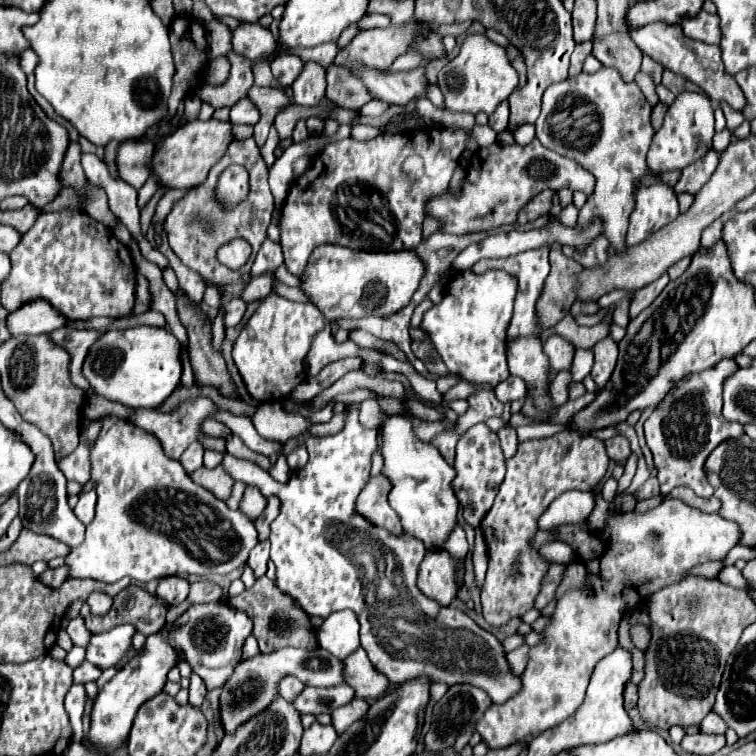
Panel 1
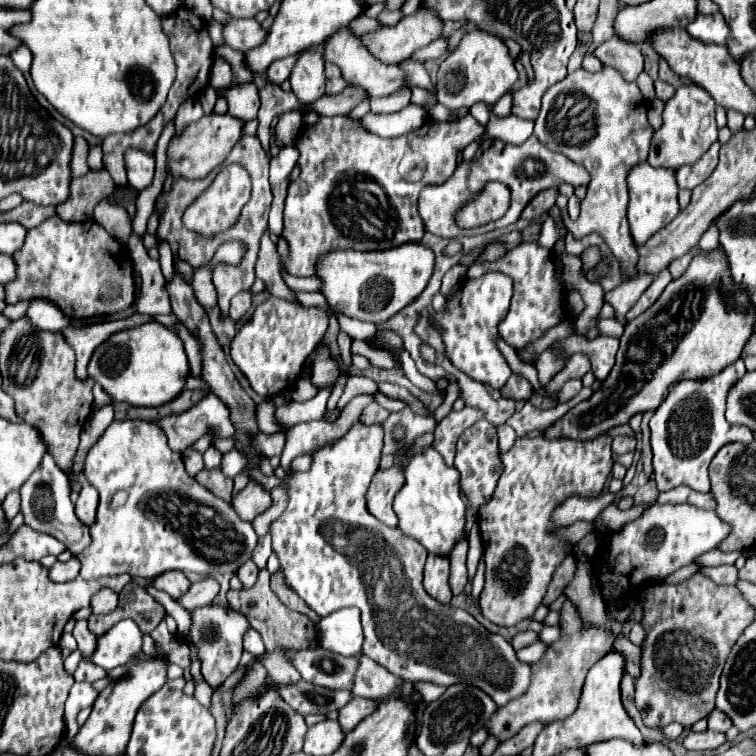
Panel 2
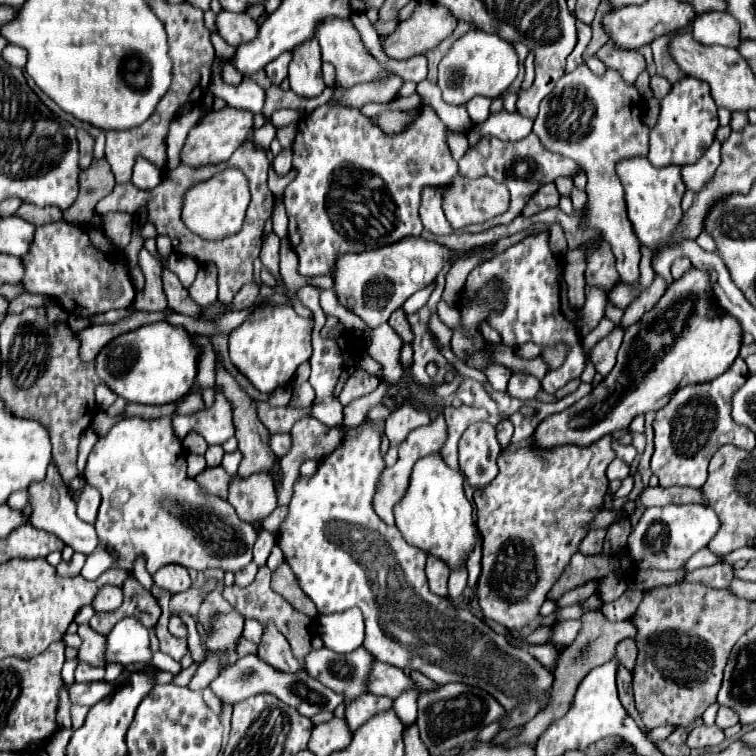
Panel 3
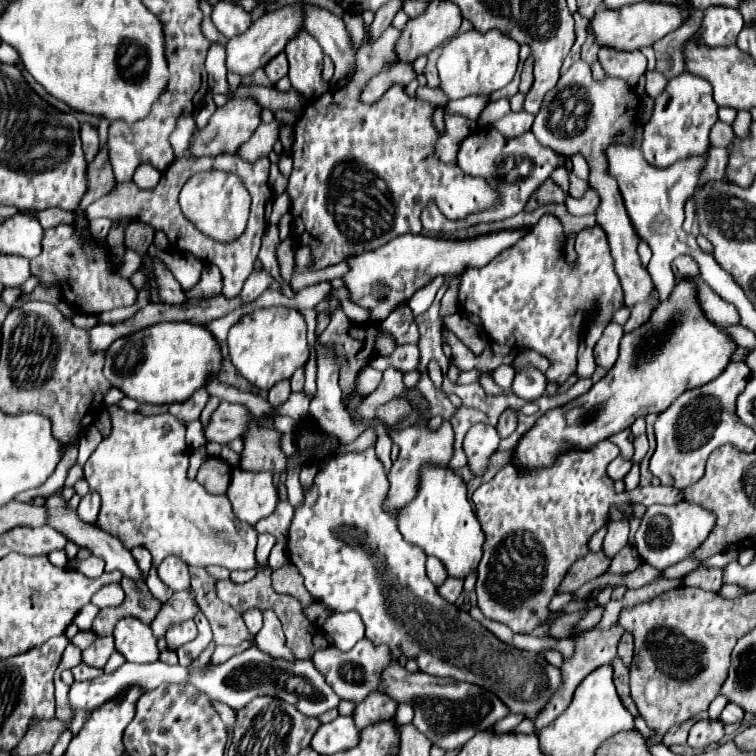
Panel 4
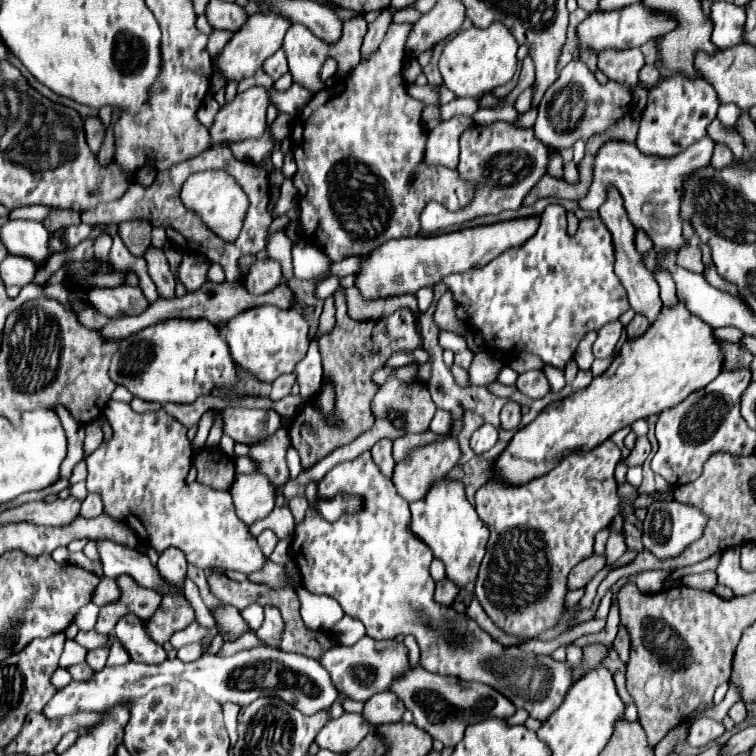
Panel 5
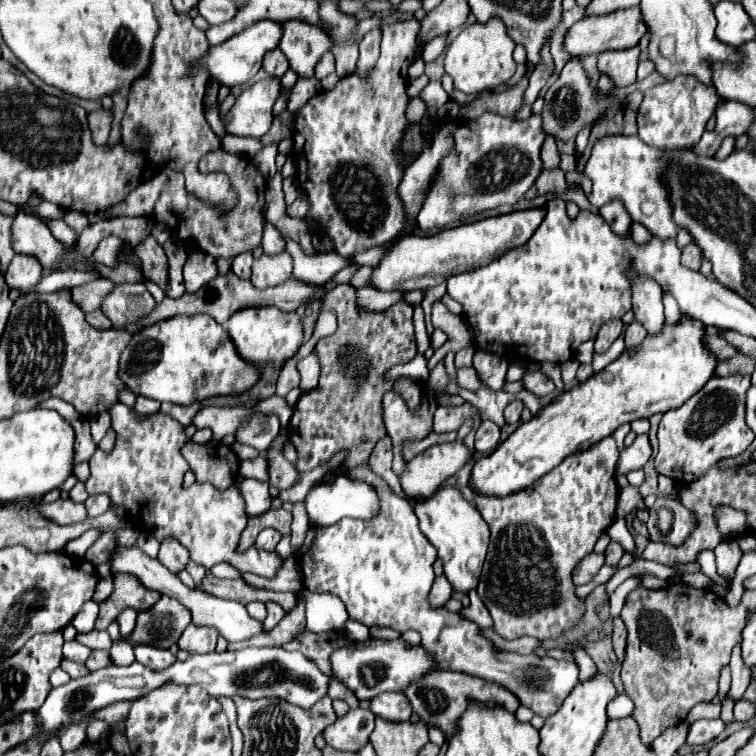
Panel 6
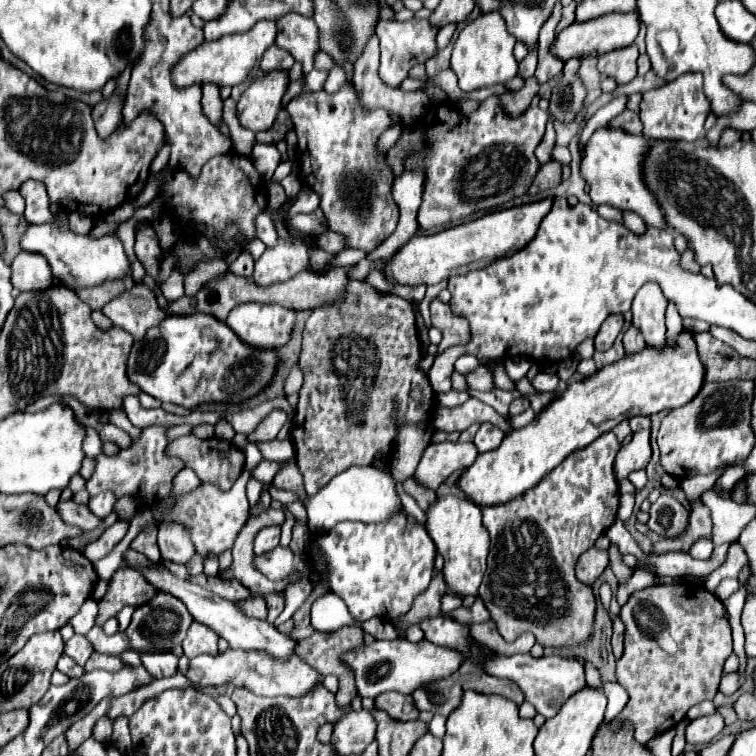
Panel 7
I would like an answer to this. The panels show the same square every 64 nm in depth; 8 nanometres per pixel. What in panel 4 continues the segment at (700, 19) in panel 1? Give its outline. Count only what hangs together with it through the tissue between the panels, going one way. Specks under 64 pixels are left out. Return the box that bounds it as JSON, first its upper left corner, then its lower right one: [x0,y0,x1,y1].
[702,6,744,46]

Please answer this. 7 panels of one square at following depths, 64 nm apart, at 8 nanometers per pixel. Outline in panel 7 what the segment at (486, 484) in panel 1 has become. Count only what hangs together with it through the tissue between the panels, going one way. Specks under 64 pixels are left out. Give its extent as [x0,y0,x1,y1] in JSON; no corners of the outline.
[474,424,504,452]

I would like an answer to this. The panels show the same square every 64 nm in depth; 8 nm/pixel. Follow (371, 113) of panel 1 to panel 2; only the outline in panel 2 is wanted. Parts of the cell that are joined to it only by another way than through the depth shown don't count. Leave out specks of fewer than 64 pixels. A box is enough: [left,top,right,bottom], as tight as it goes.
[370,88,411,113]

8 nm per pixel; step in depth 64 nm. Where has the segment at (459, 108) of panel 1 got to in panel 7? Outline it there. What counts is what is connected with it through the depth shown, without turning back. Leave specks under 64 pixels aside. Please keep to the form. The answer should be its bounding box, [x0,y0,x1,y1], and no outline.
[450,12,518,90]

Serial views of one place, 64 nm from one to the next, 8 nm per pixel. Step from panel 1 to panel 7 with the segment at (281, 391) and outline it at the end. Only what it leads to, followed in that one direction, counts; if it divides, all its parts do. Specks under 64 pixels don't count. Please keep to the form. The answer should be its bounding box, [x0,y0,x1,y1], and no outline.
[226,304,296,348]

